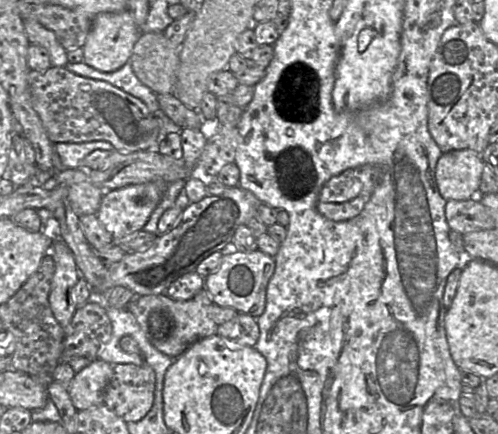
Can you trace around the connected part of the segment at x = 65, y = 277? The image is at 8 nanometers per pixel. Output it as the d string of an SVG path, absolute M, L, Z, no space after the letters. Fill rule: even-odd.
M61 238L53 240L49 254L51 254L55 263L49 304L55 319L66 335L77 309L73 300L73 288L81 274L71 251Z

